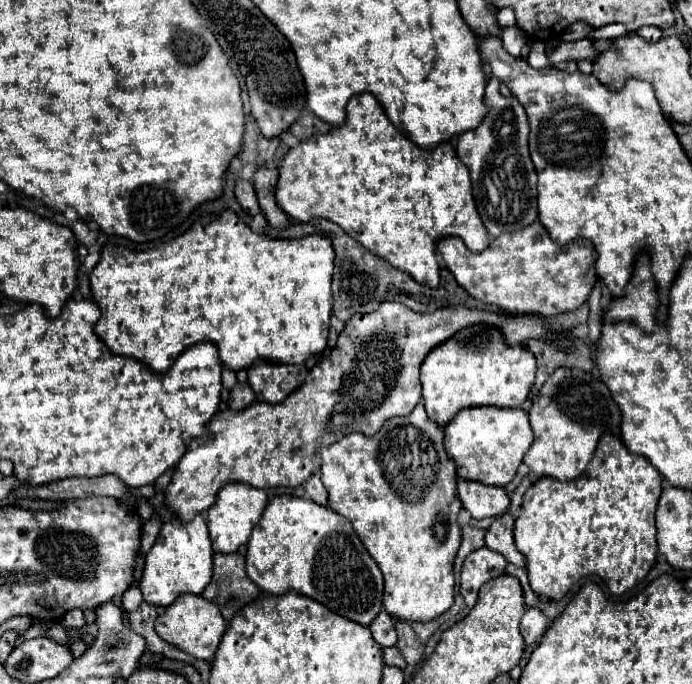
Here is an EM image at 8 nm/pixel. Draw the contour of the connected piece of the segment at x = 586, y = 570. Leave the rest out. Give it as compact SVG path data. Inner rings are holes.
M614 435L600 437L582 477L574 481L556 481L552 477L538 479L524 493L524 503L514 525L514 541L518 551L526 557L532 591L536 595L560 601L570 587L586 575L598 575L614 595L630 591L646 577L658 555L654 511L660 493L660 473L646 457L630 453L621 439Z

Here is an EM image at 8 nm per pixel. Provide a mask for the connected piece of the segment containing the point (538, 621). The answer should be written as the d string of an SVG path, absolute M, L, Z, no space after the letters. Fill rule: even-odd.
M528 607L526 613L522 615L522 621L520 621L520 631L522 631L522 637L528 645L534 645L542 639L542 635L546 633L548 629L548 619L544 617L544 613L540 609L534 609L534 607Z

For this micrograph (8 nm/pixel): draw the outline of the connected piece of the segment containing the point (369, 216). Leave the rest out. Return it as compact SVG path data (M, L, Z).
M358 93L350 99L348 119L342 127L326 135L314 135L290 149L280 165L280 179L276 187L276 203L292 219L308 223L310 219L328 219L340 225L352 239L356 239L370 253L386 259L396 269L412 275L420 285L436 289L440 283L440 267L436 261L436 243L442 237L456 235L470 251L482 251L490 245L474 205L470 173L456 157L450 143L434 149L422 149L408 141L386 117L382 105L372 93Z

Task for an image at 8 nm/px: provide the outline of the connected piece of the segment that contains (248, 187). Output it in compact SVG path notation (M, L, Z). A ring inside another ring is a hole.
M238 181L238 185L236 185L236 199L238 199L238 203L240 203L250 215L256 215L256 213L260 211L252 183L248 183L248 181Z

